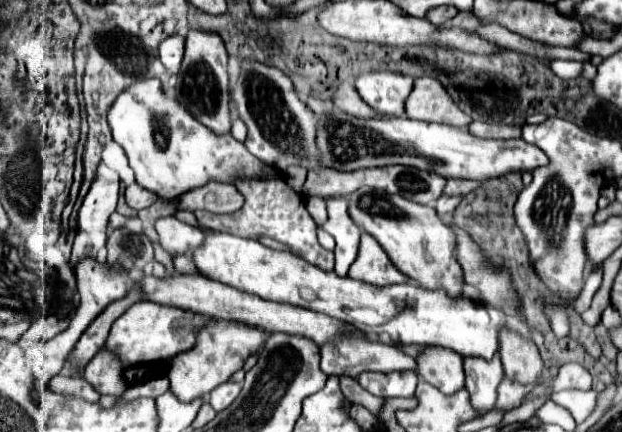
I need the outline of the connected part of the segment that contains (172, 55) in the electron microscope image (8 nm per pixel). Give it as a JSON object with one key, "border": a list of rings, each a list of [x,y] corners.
{"border":[[[178,34],[168,36],[166,40],[160,42],[158,52],[160,52],[160,60],[166,66],[166,70],[176,74],[180,70],[180,62],[184,56],[184,38]]]}

